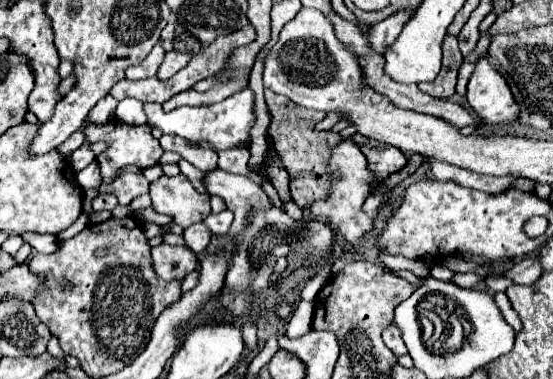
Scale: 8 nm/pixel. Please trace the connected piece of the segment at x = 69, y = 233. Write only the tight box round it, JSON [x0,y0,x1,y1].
[56,212,89,241]

